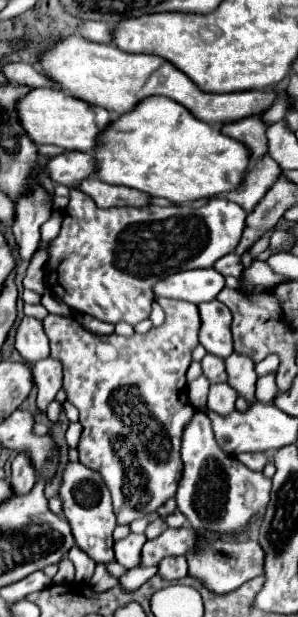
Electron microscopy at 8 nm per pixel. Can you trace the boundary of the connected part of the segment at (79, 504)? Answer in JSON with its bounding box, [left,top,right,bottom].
[60,464,116,564]

